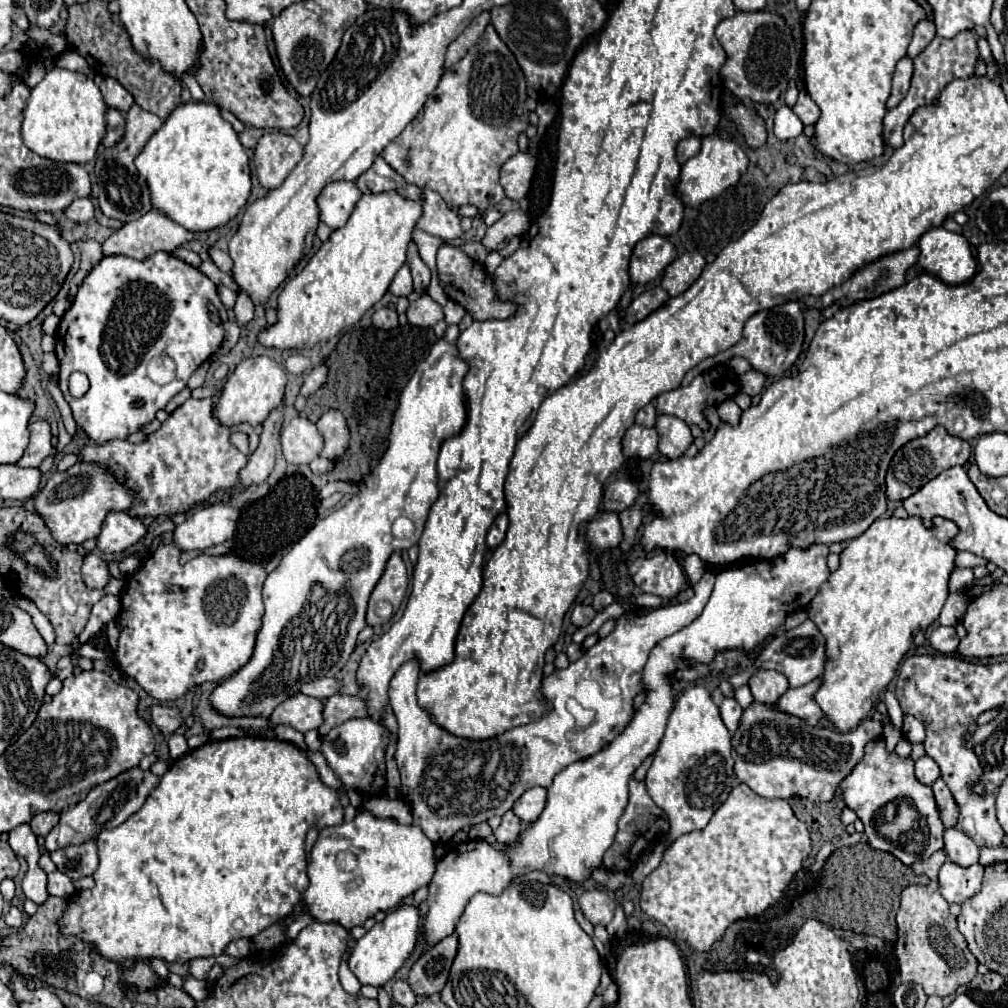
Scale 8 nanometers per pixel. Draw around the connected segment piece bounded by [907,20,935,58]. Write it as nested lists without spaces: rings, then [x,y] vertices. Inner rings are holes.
[[[921,20],[917,26],[915,26],[915,32],[913,32],[913,40],[909,44],[909,50],[907,50],[907,56],[909,58],[915,58],[925,46],[929,46],[929,42],[935,38],[935,26],[931,20]]]

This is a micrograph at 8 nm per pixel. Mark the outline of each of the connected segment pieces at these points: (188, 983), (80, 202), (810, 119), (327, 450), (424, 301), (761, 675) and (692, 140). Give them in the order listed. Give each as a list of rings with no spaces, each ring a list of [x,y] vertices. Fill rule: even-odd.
[[[185,976],[185,980],[183,980],[183,990],[185,990],[187,994],[191,994],[193,1000],[197,1000],[197,1002],[207,996],[207,986],[205,986],[205,982],[203,982],[203,980],[197,980],[195,976]]]
[[[77,198],[67,210],[65,210],[65,216],[71,220],[71,222],[89,222],[93,218],[93,204],[89,198]]]
[[[805,90],[799,92],[799,100],[797,100],[793,112],[801,118],[803,124],[815,124],[819,120],[819,114],[821,114],[819,106],[811,100],[811,96]]]
[[[329,410],[319,418],[317,428],[325,438],[321,456],[327,460],[341,458],[349,446],[349,426],[345,416],[339,410]]]
[[[423,294],[419,300],[409,304],[407,318],[413,326],[433,328],[439,320],[443,320],[443,308],[435,304],[435,300],[429,294]]]
[[[759,670],[751,676],[749,688],[755,700],[765,702],[765,704],[775,704],[789,688],[789,682],[777,670]]]
[[[689,136],[689,138],[683,138],[679,144],[677,144],[677,162],[683,164],[687,162],[689,158],[693,158],[701,148],[701,138],[697,136]]]

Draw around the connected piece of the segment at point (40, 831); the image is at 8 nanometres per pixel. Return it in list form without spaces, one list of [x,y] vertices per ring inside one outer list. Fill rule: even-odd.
[[[49,810],[49,812],[37,814],[29,824],[31,824],[31,828],[33,828],[33,832],[35,832],[37,836],[47,836],[57,822],[59,822],[59,812]]]

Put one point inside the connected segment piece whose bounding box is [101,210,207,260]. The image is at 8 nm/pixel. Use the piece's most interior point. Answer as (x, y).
(153, 232)

